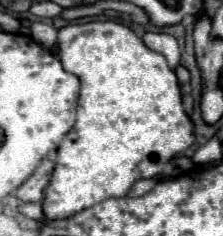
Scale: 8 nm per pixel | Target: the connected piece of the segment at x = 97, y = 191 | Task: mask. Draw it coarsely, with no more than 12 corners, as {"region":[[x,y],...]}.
{"region":[[104,19],[59,30],[77,122],[47,220],[127,196],[195,142],[175,72]]}

